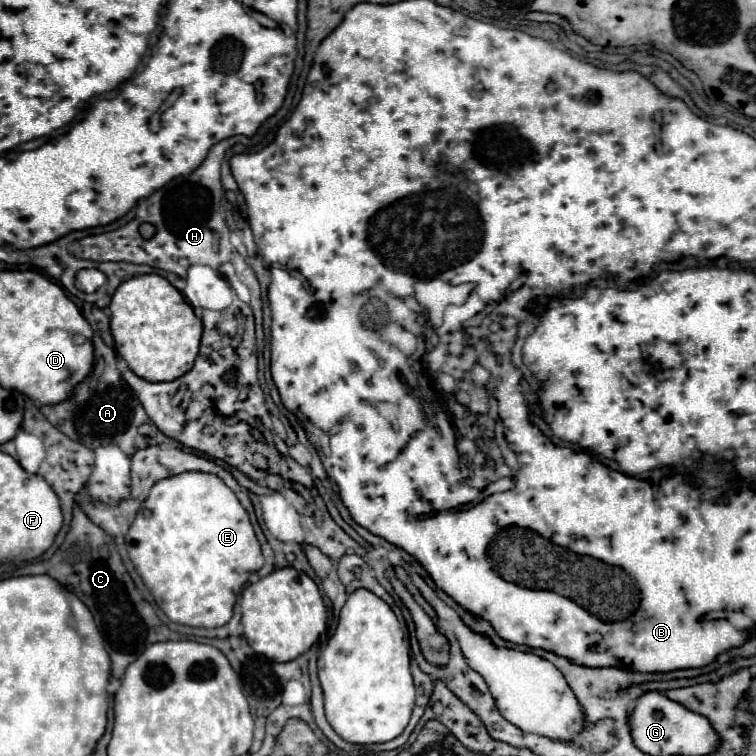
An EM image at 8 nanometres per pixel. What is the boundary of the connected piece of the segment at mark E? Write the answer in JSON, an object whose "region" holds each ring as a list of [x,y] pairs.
{"region":[[[182,472],[180,476],[158,480],[150,490],[148,500],[144,500],[140,506],[132,528],[128,530],[126,546],[130,560],[162,612],[176,624],[198,628],[224,626],[232,618],[236,598],[250,574],[258,572],[264,564],[248,512],[218,476],[206,472]]]}

